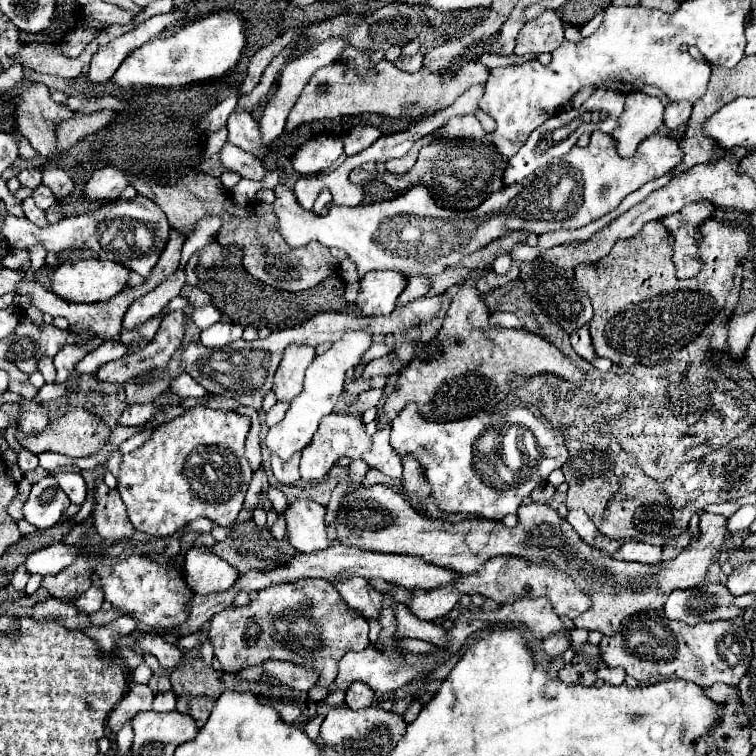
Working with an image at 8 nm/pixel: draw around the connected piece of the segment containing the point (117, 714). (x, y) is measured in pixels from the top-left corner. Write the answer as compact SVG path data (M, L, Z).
M133 685L109 715L107 719L109 731L117 733L123 727L123 723L131 721L139 711L151 709L151 701L153 701L153 691L149 689L149 685Z

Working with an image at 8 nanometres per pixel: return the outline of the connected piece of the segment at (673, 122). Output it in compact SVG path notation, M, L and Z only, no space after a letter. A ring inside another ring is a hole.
M677 101L677 103L669 103L665 107L665 125L669 129L677 129L683 123L689 121L689 115L693 111L693 105L687 101Z

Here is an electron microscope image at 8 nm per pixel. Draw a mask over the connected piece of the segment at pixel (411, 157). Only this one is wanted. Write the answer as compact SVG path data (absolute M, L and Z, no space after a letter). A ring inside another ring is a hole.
M407 153L407 155L401 157L401 159L391 159L391 161L387 161L385 167L387 167L387 171L391 171L391 173L403 173L403 171L409 171L409 169L413 167L415 159L417 159L417 153Z

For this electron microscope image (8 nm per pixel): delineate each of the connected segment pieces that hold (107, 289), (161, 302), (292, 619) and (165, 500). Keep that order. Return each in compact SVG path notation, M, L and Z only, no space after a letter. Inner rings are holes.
M79 259L79 261L65 261L61 263L51 279L51 291L65 301L71 303L97 303L107 301L117 295L129 277L129 269L121 263L101 261L101 259Z
M179 269L157 289L139 297L135 303L131 303L131 307L127 309L127 315L123 317L123 331L133 331L139 325L143 325L145 321L149 321L151 317L155 317L157 313L161 313L163 307L167 305L167 301L171 297L179 295L183 285L185 285L185 273L183 273L183 269Z
M301 579L295 583L277 583L259 591L259 597L243 607L227 607L211 619L209 637L215 647L215 657L221 661L223 671L239 673L267 659L293 661L319 671L319 687L329 687L335 681L339 659L349 651L363 651L371 645L367 621L341 599L339 591L325 579Z
M199 405L153 429L151 439L135 451L123 455L121 463L117 491L127 505L129 521L133 523L133 527L153 537L173 535L197 517L207 517L217 525L231 527L241 511L245 493L251 483L251 467L245 459L245 437L249 427L249 415L237 415L233 411L217 411Z

